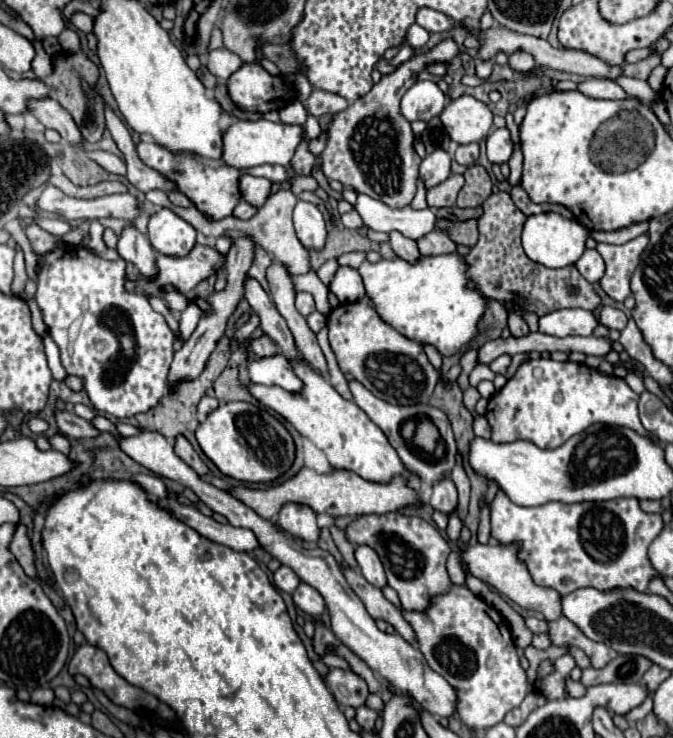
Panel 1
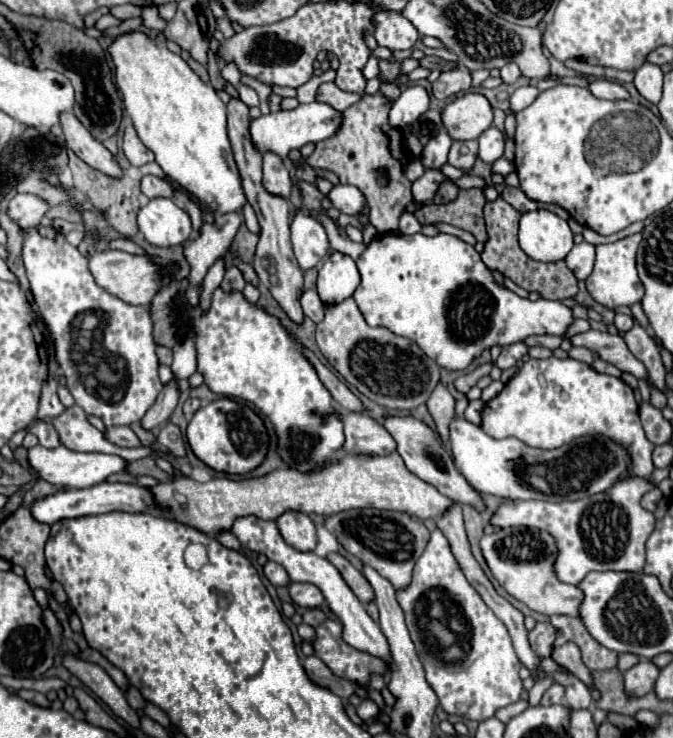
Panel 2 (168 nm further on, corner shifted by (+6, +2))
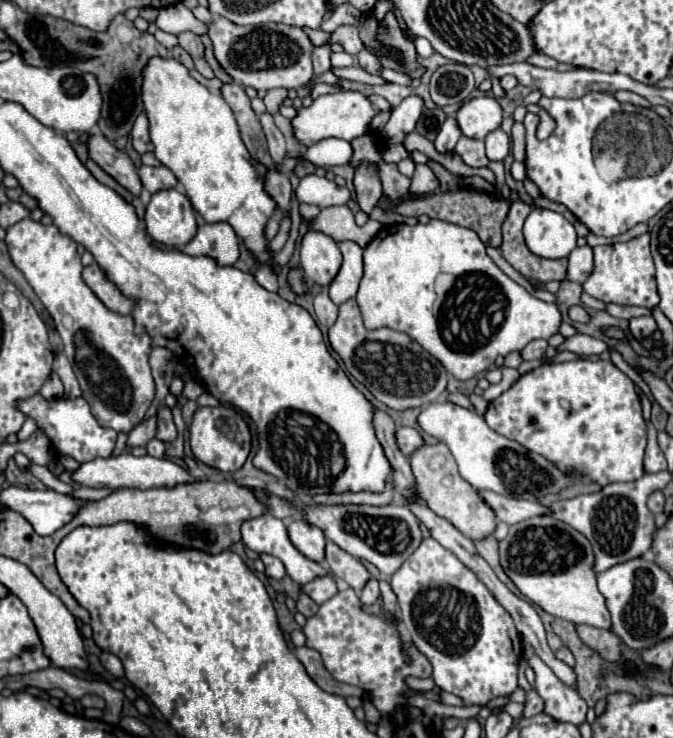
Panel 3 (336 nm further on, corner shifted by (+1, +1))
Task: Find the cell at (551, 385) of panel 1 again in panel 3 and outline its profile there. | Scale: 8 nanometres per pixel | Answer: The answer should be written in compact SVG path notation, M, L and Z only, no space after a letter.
M574 360L550 362L520 376L510 390L490 402L486 424L520 442L530 452L560 464L564 470L580 470L600 486L638 480L644 474L646 422L634 382L612 362Z

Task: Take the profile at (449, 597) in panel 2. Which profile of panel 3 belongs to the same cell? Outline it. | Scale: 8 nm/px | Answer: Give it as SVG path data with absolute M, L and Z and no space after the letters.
M428 536L390 578L390 584L398 596L402 628L410 642L432 664L432 680L440 690L456 694L462 698L464 706L486 706L490 700L508 696L518 688L522 638L518 636L510 614L496 602L492 592L466 564L460 562L454 552L448 552L448 548Z

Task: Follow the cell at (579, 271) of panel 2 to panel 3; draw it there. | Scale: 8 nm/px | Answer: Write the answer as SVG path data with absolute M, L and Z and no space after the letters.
M588 244L574 248L568 256L566 278L582 284L590 276L590 272L592 272L592 248Z

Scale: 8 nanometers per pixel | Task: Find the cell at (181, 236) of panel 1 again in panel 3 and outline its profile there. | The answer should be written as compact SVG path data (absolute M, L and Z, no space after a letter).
M174 188L152 196L144 222L150 238L170 248L182 248L196 236L196 218L190 200Z

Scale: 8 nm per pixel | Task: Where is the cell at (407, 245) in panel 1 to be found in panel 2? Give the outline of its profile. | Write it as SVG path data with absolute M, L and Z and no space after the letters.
M381 93L365 95L359 103L343 111L345 121L335 137L321 141L313 155L305 161L297 161L297 165L307 163L313 169L333 171L341 183L355 185L363 193L369 207L369 221L379 233L399 233L399 217L413 203L411 181L403 175L405 151L401 143L401 131L389 125L389 107L389 99Z

